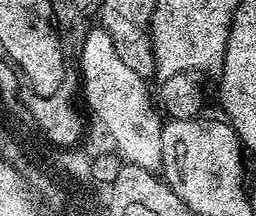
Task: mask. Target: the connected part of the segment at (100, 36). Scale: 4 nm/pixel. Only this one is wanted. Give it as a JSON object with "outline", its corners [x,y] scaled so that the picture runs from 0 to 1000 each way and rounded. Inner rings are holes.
{"outline":[[[355,125],[344,130],[340,157],[316,190],[316,222],[305,231],[301,259],[301,301],[316,324],[316,431],[320,444],[340,444],[340,486],[355,500],[355,523],[363,537],[387,556],[387,579],[406,597],[410,611],[434,630],[434,653],[441,667],[445,704],[461,708],[469,727],[480,731],[484,750],[500,764],[531,764],[535,773],[551,773],[555,782],[582,782],[594,792],[633,787],[637,773],[637,722],[629,718],[629,606],[641,588],[641,565],[633,556],[621,560],[621,542],[629,546],[625,509],[613,500],[609,472],[598,463],[598,431],[574,417],[578,380],[551,347],[535,347],[535,329],[516,329],[500,301],[469,273],[457,255],[457,218],[441,218],[441,181],[426,181],[426,162],[418,148],[402,139],[395,125]]]}

